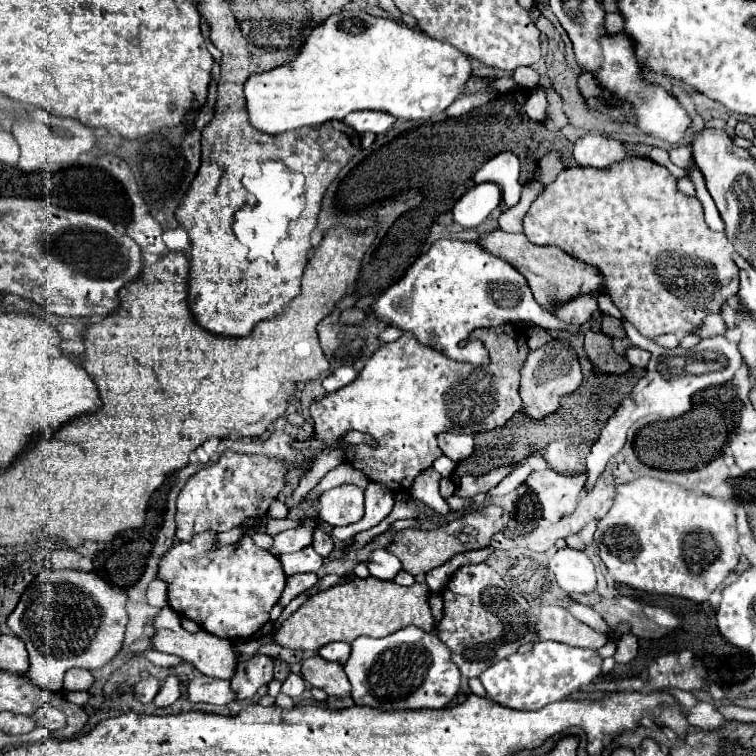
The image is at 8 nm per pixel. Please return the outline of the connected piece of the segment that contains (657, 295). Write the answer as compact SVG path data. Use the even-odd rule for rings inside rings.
M626 159L622 163L612 163L610 167L604 167L604 169L590 169L590 167L564 169L550 185L546 185L542 189L542 193L530 205L530 211L524 217L524 235L536 245L556 245L562 251L566 251L568 255L580 259L582 263L598 269L602 273L602 277L604 277L602 293L610 295L612 303L616 307L620 307L624 317L648 339L656 339L656 337L660 337L664 333L676 333L680 337L692 333L694 327L698 327L698 323L702 323L702 319L706 315L720 313L722 305L730 297L734 297L736 291L738 291L738 267L736 267L736 263L732 259L734 247L730 245L726 235L710 231L710 227L706 227L704 215L702 215L702 205L698 203L698 199L696 197L686 197L684 193L680 193L676 189L676 177L666 167L662 167L662 165L654 163L654 161L648 161L648 159Z

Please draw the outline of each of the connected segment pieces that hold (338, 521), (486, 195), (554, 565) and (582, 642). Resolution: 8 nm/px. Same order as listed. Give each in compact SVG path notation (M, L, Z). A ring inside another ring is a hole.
M340 485L320 495L318 515L328 525L350 525L364 515L364 491L354 485Z
M494 183L474 185L454 205L454 221L462 227L476 227L490 215L492 209L500 205L501 201L502 193Z
M564 547L550 559L548 569L566 593L592 593L596 589L596 571L584 551Z
M542 605L534 625L536 641L558 641L574 647L600 649L608 637L574 619L564 607Z

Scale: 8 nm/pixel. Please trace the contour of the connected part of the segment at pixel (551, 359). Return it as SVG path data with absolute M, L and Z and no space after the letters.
M552 343L538 347L528 353L528 359L520 371L520 399L524 403L524 413L530 419L542 419L558 409L560 397L576 391L582 383L582 369L578 355L570 345Z

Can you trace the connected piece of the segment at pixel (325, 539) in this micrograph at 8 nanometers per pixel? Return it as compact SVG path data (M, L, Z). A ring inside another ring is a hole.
M320 529L314 531L312 539L314 539L314 541L312 541L312 547L314 547L314 551L316 551L320 557L326 557L326 555L334 549L334 539L332 539L328 533L320 531Z

